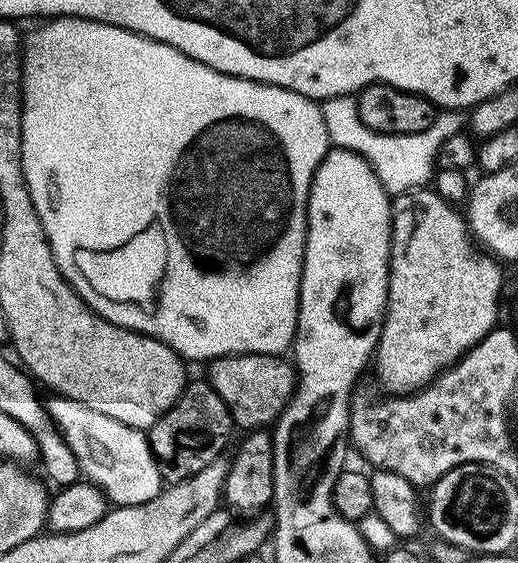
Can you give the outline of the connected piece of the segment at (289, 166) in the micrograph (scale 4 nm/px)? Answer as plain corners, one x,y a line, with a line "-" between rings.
55,17
55,18
52,18
52,19
49,19
49,20
46,20
46,21
45,21
45,22
44,22
44,23
41,23
41,24
38,24
38,25
41,25
41,26
39,26
39,27
38,27
38,29
37,29
37,30
35,30
35,31
34,31
34,33
33,33
33,34
31,34
31,35
30,35
30,37
28,37
28,36
26,36
26,37
25,37
25,38
24,38
24,41
23,41
23,56
22,56
22,58
21,58
21,150
22,150
22,151
23,151
23,159
22,159
22,160
21,160
21,162
22,162
22,163
23,163
23,171
24,171
24,172
25,172
25,182
26,182
26,183
27,183
27,187
28,187
28,188
29,188
29,194
30,194
30,195
31,195
31,199
32,199
32,200
33,200
33,202
34,202
34,203
35,203
35,211
36,211
36,212
37,212
37,214
38,214
38,215
39,215
39,219
40,219
40,220
41,220
41,222
42,222
42,223
43,223
43,231
44,231
44,232
45,232
45,234
46,234
46,235
47,235
47,239
48,239
48,240
49,240
49,245
50,245
50,247
51,247
51,248
52,248
52,249
53,249
53,254
54,254
54,255
55,255
55,259
56,259
56,260
57,260
57,272
59,272
59,273
61,273
61,274
63,274
63,275
64,275
64,277
65,277
65,278
67,278
67,279
68,279
68,281
69,281
69,283
70,283
70,285
72,285
72,287
73,287
73,289
74,289
74,290
75,290
75,291
76,291
76,293
78,293
78,295
80,295
80,297
81,297
81,298
83,298
83,299
84,299
84,301
85,301
85,302
87,302
87,303
88,303
88,304
89,304
89,306
90,306
90,307
91,307
91,308
92,308
92,309
94,309
94,310
95,310
95,311
96,311
96,312
97,312
97,314
99,314
99,315
100,315
100,317
106,317
106,318
107,318
107,319
108,319
108,320
109,320
109,321
110,321
110,322
111,322
111,323
115,323
115,324
116,324
116,325
121,325
121,326
122,326
122,327
124,327
124,329
133,329
133,330
134,330
134,331
136,331
136,333
147,333
147,334
149,334
149,336
150,336
150,337
154,337
154,338
155,338
155,339
159,339
159,340
160,340
160,341
162,341
162,342
163,342
163,344
165,344
165,345
169,345
169,346
171,346
171,348
172,348
172,349
174,349
174,351
176,351
176,353
177,353
177,354
178,354
178,355
179,355
179,356
181,356
181,358
183,358
183,359
184,359
184,360
185,360
185,361
186,361
186,362
189,362
189,363
192,363
192,361
202,361
202,363
208,363
208,362
210,362
210,361
212,361
212,360
213,360
213,358
214,358
214,357
227,357
227,356
230,356
230,355
236,355
236,354
239,354
239,353
272,353
272,354
274,354
274,355
281,355
281,354
284,354
284,353
285,353
285,352
286,352
286,350
288,350
288,349
289,349
289,348
290,348
290,346
292,346
292,343
293,343
293,336
294,336
294,335
296,335
296,334
297,334
297,304
298,304
298,303
299,303
299,299
300,299
300,298
301,298
301,268
302,268
302,267
303,267
303,259
304,259
304,258
305,258
305,232
306,232
306,231
307,231
307,199
308,199
308,198
309,198
309,188
310,188
310,187
311,187
311,183
312,183
312,182
313,182
313,176
314,176
314,175
315,175
315,171
316,171
316,170
317,170
317,168
318,168
318,167
319,167
319,163
320,163
320,162
321,162
321,161
322,161
322,160
323,160
323,159
324,159
324,158
325,158
325,155
326,155
326,153
328,153
328,152
329,152
329,150
330,150
330,148
331,148
331,145
332,145
332,146
333,146
333,147
334,147
334,148
340,148
340,149
350,149
350,150
351,150
351,151
355,151
355,152
356,152
356,153
358,153
358,154
359,154
359,155
363,155
363,156
364,156
364,157
365,157
365,158
366,158
366,159
368,159
368,161
369,161
369,162
370,162
370,163
371,163
371,167
372,167
372,168
373,168
373,170
374,170
374,171
375,171
375,175
376,175
376,176
377,176
377,178
379,178
379,180
381,180
381,181
384,181
384,182
386,182
386,183
392,183
392,181
397,181
397,185
398,185
398,187
399,187
399,188
398,188
398,190
401,190
401,191
412,191
412,190
415,190
415,189
419,189
419,188
422,188
422,185
423,185
423,181
421,181
421,177
426,177
426,179
429,179
429,178
432,178
432,177
433,177
433,176
434,176
434,173
435,173
435,166
436,166
436,163
437,163
437,152
438,152
438,151
439,151
439,147
440,147
440,146
441,146
441,144
442,144
442,143
443,143
443,142
445,142
445,140
446,140
446,139
448,139
448,137
450,137
450,136
451,136
451,135
455,135
455,134
456,134
456,133
459,133
459,132
462,132
462,129
463,129
463,117
462,117
462,114
461,114
461,113
460,113
460,112
457,112
457,111
441,111
441,112
438,112
438,113
437,113
437,114
436,114
436,116
434,116
434,118
433,118
433,122
432,122
432,123
431,123
431,127
427,127
427,131
423,131
423,132
422,132
422,133
416,133
416,134
415,134
415,135
387,135
387,134
386,134
386,133
376,133
376,132
375,132
375,131
371,131
371,127
367,127
367,126
366,126
366,125
365,125
365,124
364,124
364,123
363,123
363,119
359,119
359,111
358,111
358,110
357,110
357,98
356,98
356,96
355,96
355,95
354,95
354,94
345,94
345,95
343,95
343,96
335,96
335,97
328,97
328,98
326,98
326,99
325,99
325,100
324,100
324,101
323,101
323,102
322,102
322,103
321,103
321,104
318,104
318,102
317,102
317,101
316,101
316,100
314,100
314,98
311,98
311,97
304,97
304,96
303,96
303,95
299,95
299,94
298,94
298,93
296,93
296,92
295,92
295,91
291,91
291,90
290,90
290,89
280,89
280,87
279,87
279,86
277,86
277,85
262,85
262,84
261,84
261,82
259,82
259,81
248,81
248,80
247,80
247,79
243,79
243,78
242,78
242,77
229,77
229,76
227,76
227,74
225,74
225,73
220,73
220,72
219,72
219,71
215,71
215,70
214,70
214,69
212,69
212,68
211,68
211,67
207,67
207,66
206,66
206,65
204,65
204,64
203,64
203,63
199,63
199,62
198,62
198,61
196,61
196,60
195,60
195,59
191,59
191,58
190,58
190,57
188,57
188,56
187,56
187,55
183,55
183,54
182,54
182,53
180,53
180,52
179,52
179,50
177,50
177,49
176,49
176,48
175,48
175,47
171,47
171,46
170,46
170,45
164,45
164,44
163,44
163,43
162,43
162,42
161,42
161,41
153,41
153,40
151,40
151,38
149,38
149,37
142,37
142,36
141,36
141,34
139,34
139,33
133,33
133,32
131,32
131,31
130,31
130,29
121,29
121,28
120,28
120,27
119,27
119,26
118,26
118,25
105,25
105,24
104,24
104,23
103,23
103,22
101,22
101,21
89,21
89,20
87,20
87,18
86,18
86,17

